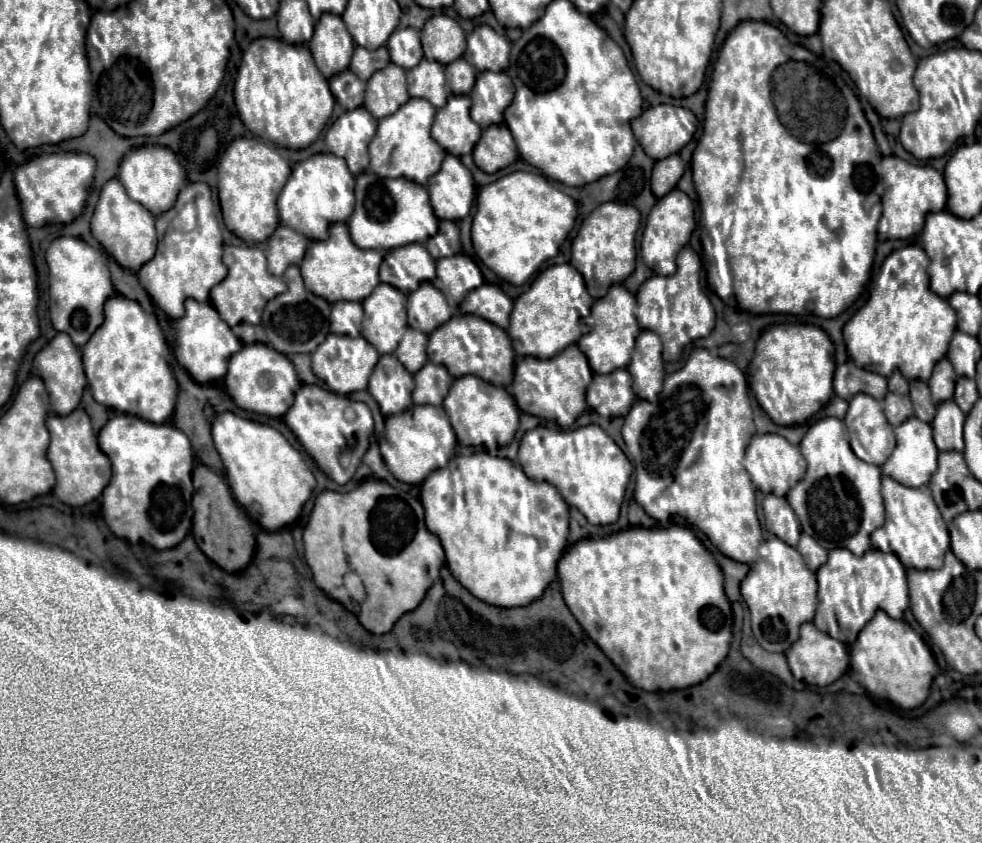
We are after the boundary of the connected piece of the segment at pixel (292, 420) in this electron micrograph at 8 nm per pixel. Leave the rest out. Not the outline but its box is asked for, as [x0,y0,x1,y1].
[284,384,374,484]

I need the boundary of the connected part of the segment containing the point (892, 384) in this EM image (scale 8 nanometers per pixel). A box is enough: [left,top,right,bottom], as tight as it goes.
[888,370,908,394]

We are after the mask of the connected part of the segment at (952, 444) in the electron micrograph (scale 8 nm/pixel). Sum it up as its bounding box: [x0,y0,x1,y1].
[932,402,966,450]

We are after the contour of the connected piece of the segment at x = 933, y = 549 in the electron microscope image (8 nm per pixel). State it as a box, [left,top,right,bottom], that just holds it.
[870,476,950,570]

